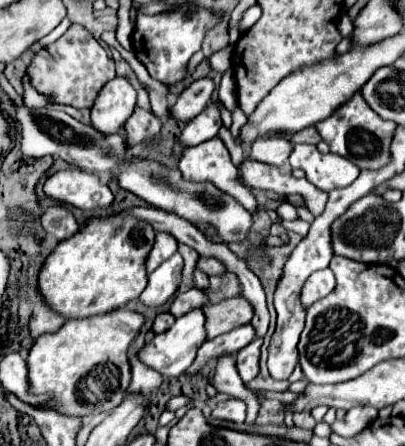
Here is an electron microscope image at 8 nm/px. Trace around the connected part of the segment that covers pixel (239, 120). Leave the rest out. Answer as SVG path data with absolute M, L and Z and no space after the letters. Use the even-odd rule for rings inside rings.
M236 103L236 109L234 109L234 113L232 113L232 127L230 127L230 131L232 131L232 135L234 140L241 144L242 140L240 139L240 127L245 125L247 122L247 117L244 115L244 111L240 109L240 105Z

